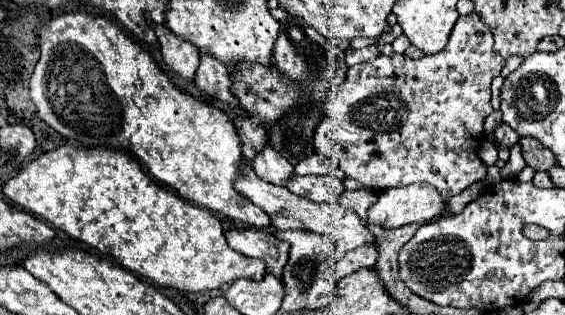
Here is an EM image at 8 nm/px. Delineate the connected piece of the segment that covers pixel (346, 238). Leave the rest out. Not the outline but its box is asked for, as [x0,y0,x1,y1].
[233,159,375,259]

